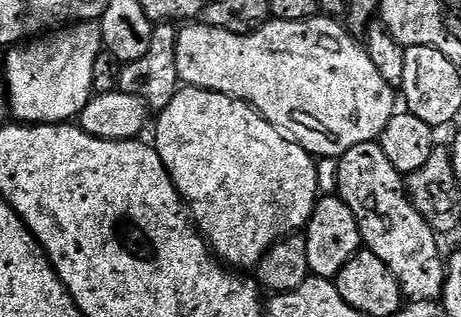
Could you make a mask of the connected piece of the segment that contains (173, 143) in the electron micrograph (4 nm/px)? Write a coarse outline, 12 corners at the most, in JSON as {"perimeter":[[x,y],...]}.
{"perimeter":[[185,85],[159,157],[222,264],[308,224],[316,162],[248,103]]}

